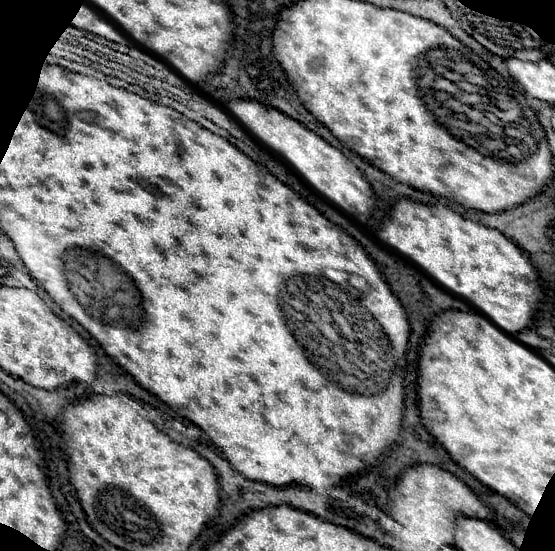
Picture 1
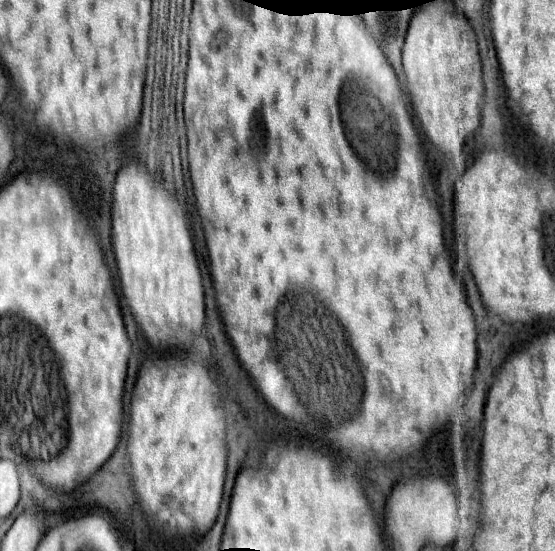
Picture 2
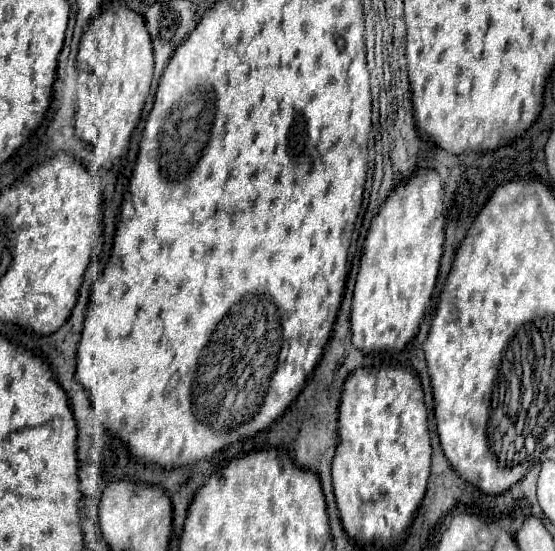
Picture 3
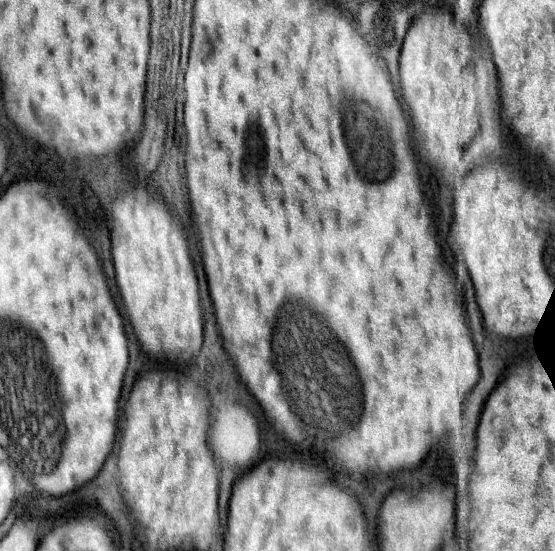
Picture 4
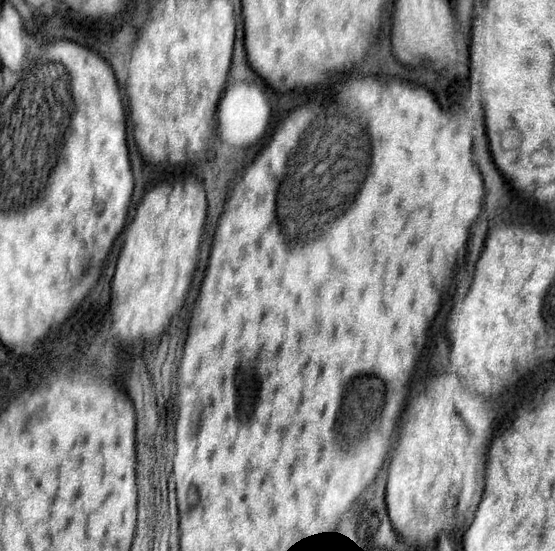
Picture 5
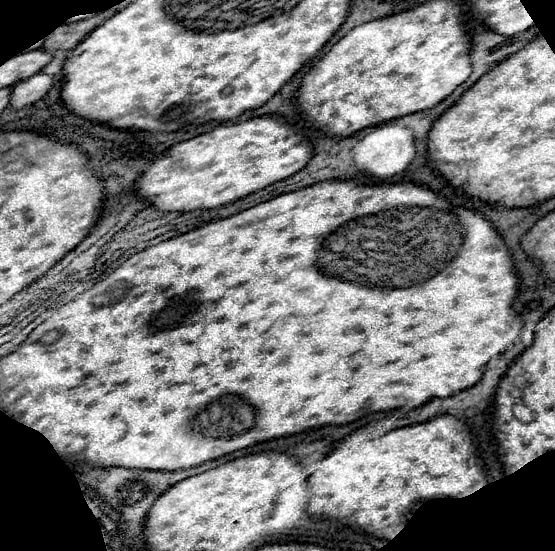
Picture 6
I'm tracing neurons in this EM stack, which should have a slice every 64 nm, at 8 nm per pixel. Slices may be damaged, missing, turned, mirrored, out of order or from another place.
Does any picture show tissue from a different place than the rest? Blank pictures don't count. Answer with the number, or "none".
none

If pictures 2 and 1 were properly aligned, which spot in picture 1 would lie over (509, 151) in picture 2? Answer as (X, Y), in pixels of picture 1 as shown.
(69, 430)

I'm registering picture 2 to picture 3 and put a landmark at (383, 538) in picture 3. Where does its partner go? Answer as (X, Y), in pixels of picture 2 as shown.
(171, 538)

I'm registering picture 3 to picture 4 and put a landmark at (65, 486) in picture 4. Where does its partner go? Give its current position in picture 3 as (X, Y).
(489, 486)

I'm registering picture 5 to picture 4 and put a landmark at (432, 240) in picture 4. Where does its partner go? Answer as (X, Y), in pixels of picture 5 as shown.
(430, 321)

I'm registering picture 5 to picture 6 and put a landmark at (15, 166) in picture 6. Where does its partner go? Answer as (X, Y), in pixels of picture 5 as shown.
(33, 421)

